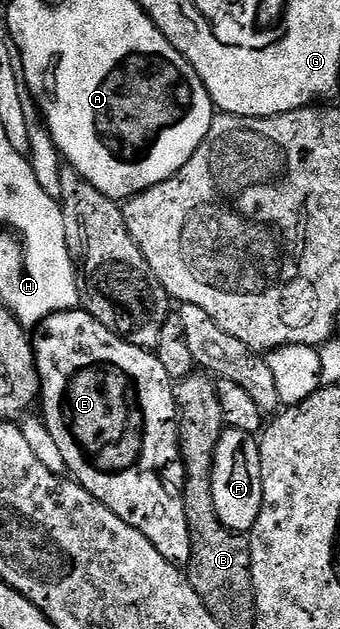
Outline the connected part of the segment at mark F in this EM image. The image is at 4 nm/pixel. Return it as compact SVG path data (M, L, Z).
M224 430L215 450L215 464L213 465L213 505L217 509L217 517L221 517L221 525L225 525L230 531L249 533L255 527L257 517L261 513L262 504L259 439L255 435L250 435L244 431Z

